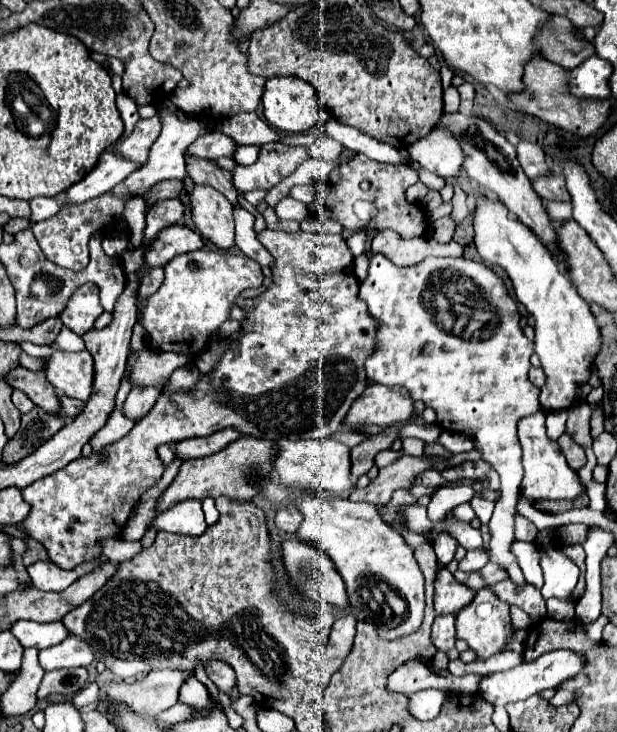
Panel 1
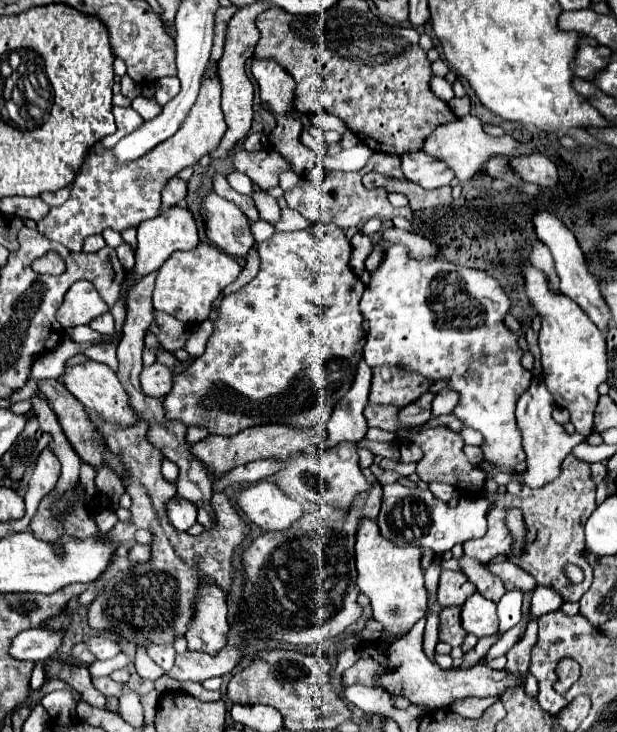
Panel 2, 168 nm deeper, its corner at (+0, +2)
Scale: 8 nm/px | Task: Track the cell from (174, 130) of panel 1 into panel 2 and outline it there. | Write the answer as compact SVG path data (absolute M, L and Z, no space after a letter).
M162 77L160 81L156 81L156 101L160 105L166 105L178 93L180 93L178 77Z

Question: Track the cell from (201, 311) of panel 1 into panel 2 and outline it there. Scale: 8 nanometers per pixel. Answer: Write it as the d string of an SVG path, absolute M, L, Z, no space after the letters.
M198 243L190 251L176 251L158 269L156 287L154 287L154 295L152 295L154 307L158 311L174 315L176 319L180 319L184 323L198 325L210 315L210 307L212 307L214 299L220 297L220 291L226 285L230 285L232 281L236 281L240 271L242 271L242 267L236 263L236 259L222 253L212 243Z

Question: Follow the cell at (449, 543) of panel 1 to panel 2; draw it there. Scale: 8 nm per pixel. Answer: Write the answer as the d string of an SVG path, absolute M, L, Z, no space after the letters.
M428 609L422 621L418 621L418 625L414 625L414 629L408 631L406 637L402 637L400 641L394 641L394 643L390 645L386 669L374 677L374 687L378 687L378 689L390 693L392 697L406 697L412 705L424 707L426 711L438 711L438 709L446 709L446 707L450 707L454 701L460 701L460 699L466 699L466 697L492 697L492 695L502 695L502 693L508 691L510 687L520 687L520 685L522 685L524 675L510 675L506 669L504 669L504 671L494 671L494 669L490 669L488 665L476 665L476 667L470 667L470 669L462 669L462 667L460 667L460 669L458 669L458 667L442 669L436 661L428 659L428 655L424 653L424 647L422 647L422 633L424 633L424 623L426 623L427 615Z

